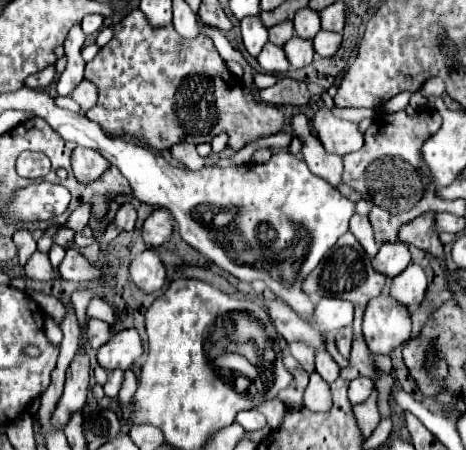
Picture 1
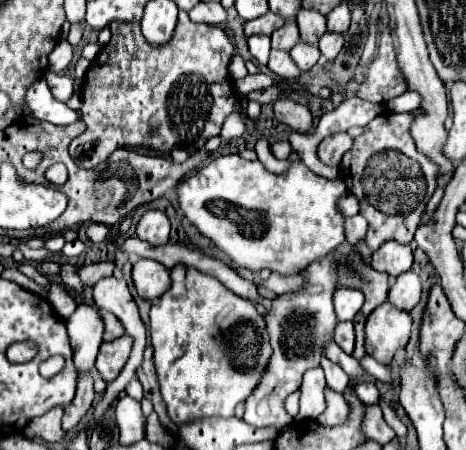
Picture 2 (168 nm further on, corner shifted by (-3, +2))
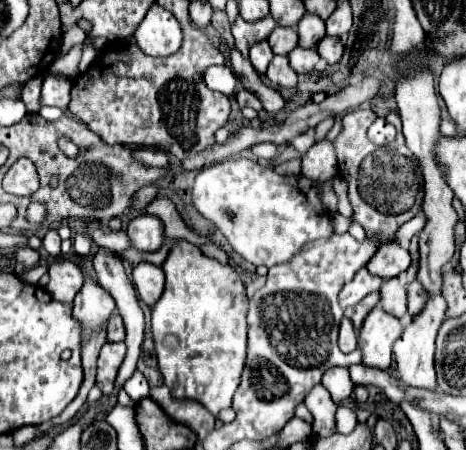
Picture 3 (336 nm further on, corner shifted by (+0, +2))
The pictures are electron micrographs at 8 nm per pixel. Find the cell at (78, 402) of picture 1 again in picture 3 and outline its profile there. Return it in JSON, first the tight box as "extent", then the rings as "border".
{"extent":[73,279,115,339],"border":[[[85,279],[73,303],[73,317],[83,327],[83,337],[89,339],[93,331],[101,329],[113,315],[115,301],[93,279]]]}

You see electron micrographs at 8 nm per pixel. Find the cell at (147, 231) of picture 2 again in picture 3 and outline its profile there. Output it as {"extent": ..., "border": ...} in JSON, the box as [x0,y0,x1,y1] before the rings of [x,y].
{"extent":[127,213,165,251],"border":[[[143,213],[129,223],[127,235],[133,241],[133,247],[139,251],[157,251],[165,237],[161,219],[153,217],[149,213]]]}

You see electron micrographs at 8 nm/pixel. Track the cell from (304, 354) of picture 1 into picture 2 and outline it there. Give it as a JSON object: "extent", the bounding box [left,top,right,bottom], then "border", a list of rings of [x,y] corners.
{"extent":[296,367,326,419],"border":[[[320,367],[310,369],[304,373],[302,385],[300,385],[300,413],[296,419],[316,419],[324,413],[326,401],[324,401],[324,371]]]}

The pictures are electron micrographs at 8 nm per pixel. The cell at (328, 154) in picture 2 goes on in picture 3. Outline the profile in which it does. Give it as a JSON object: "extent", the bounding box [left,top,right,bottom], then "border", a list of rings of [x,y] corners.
{"extent":[301,139,337,181],"border":[[[323,139],[307,151],[307,155],[303,157],[301,175],[313,181],[327,181],[337,175],[337,157],[333,141]]]}

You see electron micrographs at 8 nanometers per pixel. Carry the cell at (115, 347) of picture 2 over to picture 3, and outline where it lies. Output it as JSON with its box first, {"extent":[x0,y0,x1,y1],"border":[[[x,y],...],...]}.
{"extent":[97,343,125,395],"border":[[[105,343],[97,361],[97,385],[103,395],[113,391],[113,381],[117,377],[117,369],[125,357],[125,343]]]}

